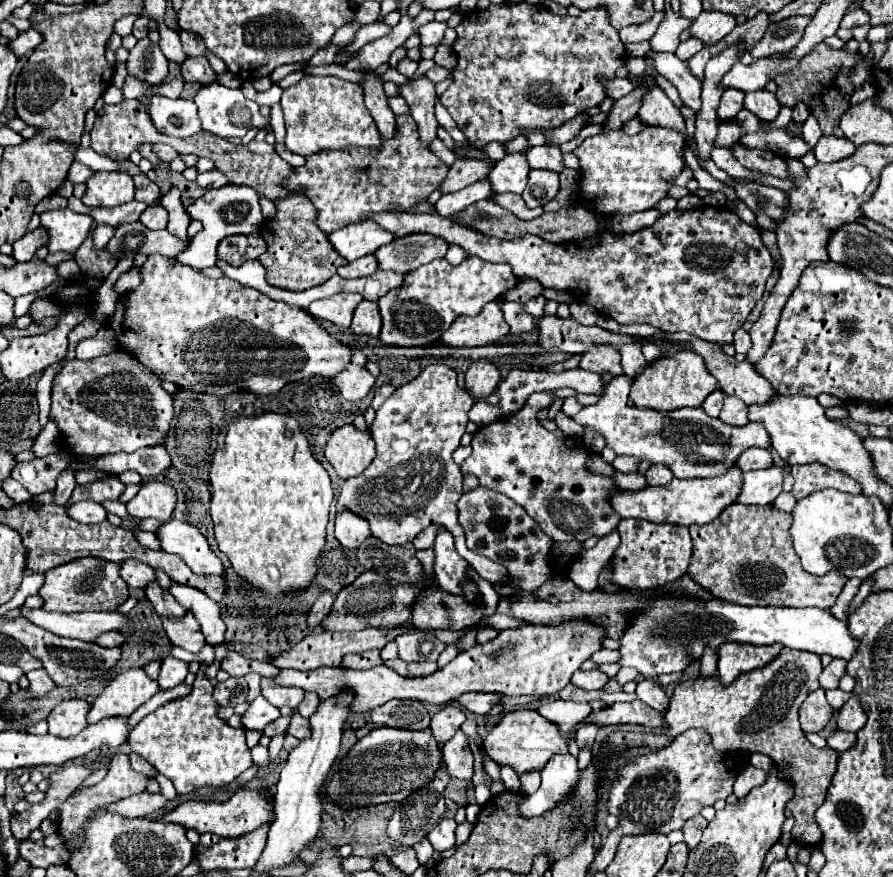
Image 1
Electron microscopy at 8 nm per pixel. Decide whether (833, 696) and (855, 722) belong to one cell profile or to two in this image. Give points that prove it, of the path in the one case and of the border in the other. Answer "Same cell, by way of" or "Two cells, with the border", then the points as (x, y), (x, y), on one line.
Two cells, with the border (835, 713), (839, 712), (841, 710), (841, 707), (844, 707), (845, 703), (847, 703), (847, 701), (849, 701), (849, 699), (851, 699), (852, 696)

